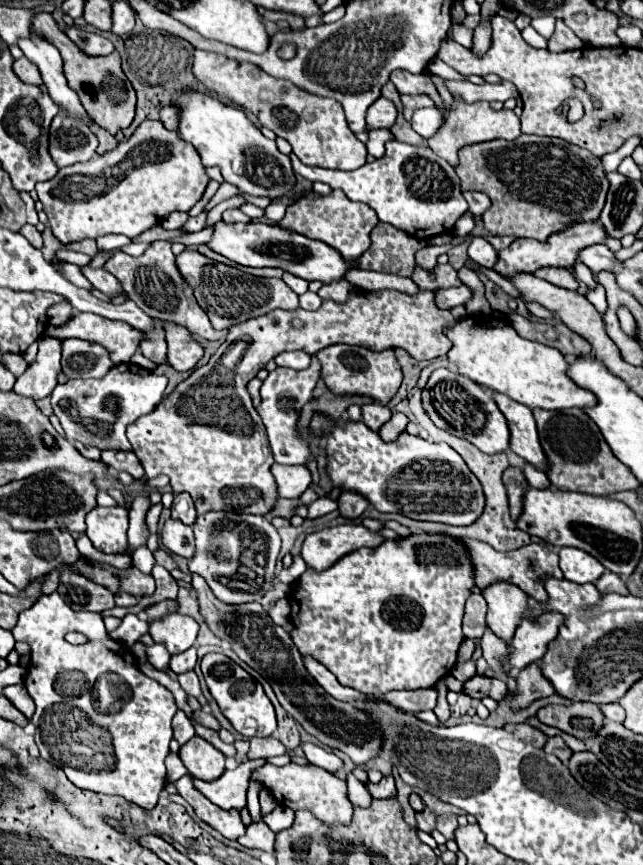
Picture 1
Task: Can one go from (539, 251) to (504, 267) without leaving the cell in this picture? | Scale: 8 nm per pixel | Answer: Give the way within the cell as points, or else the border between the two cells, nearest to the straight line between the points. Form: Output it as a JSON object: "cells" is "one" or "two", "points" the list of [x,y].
{"cells":"one","points":[[513,258],[506,271]]}

